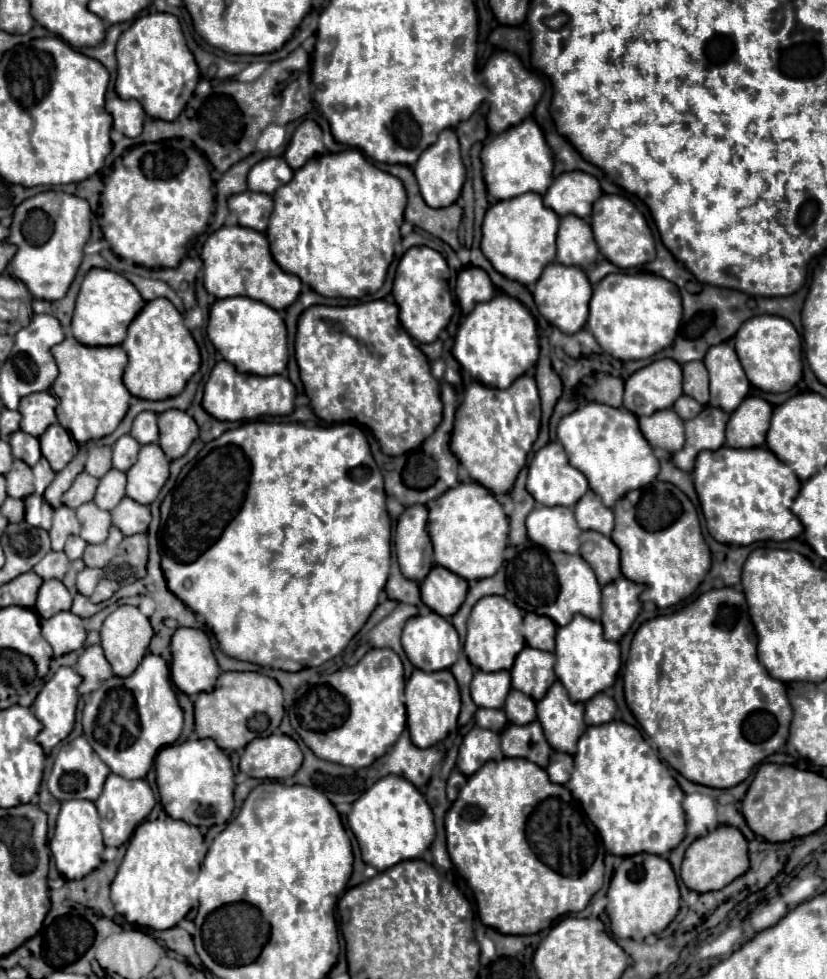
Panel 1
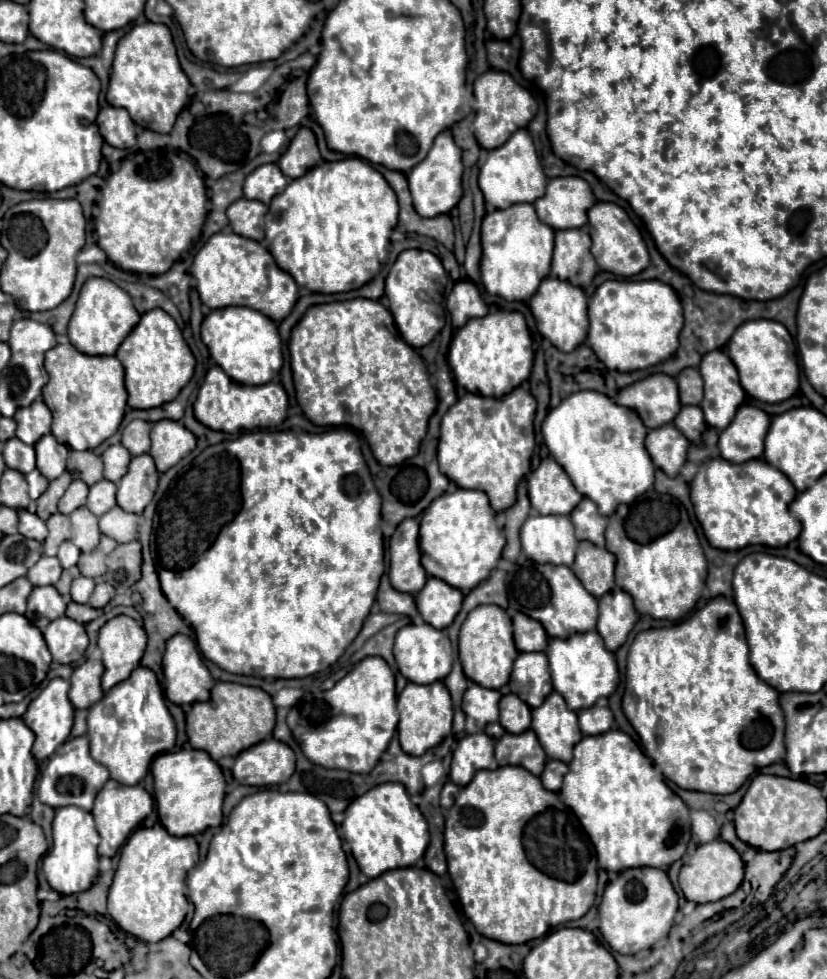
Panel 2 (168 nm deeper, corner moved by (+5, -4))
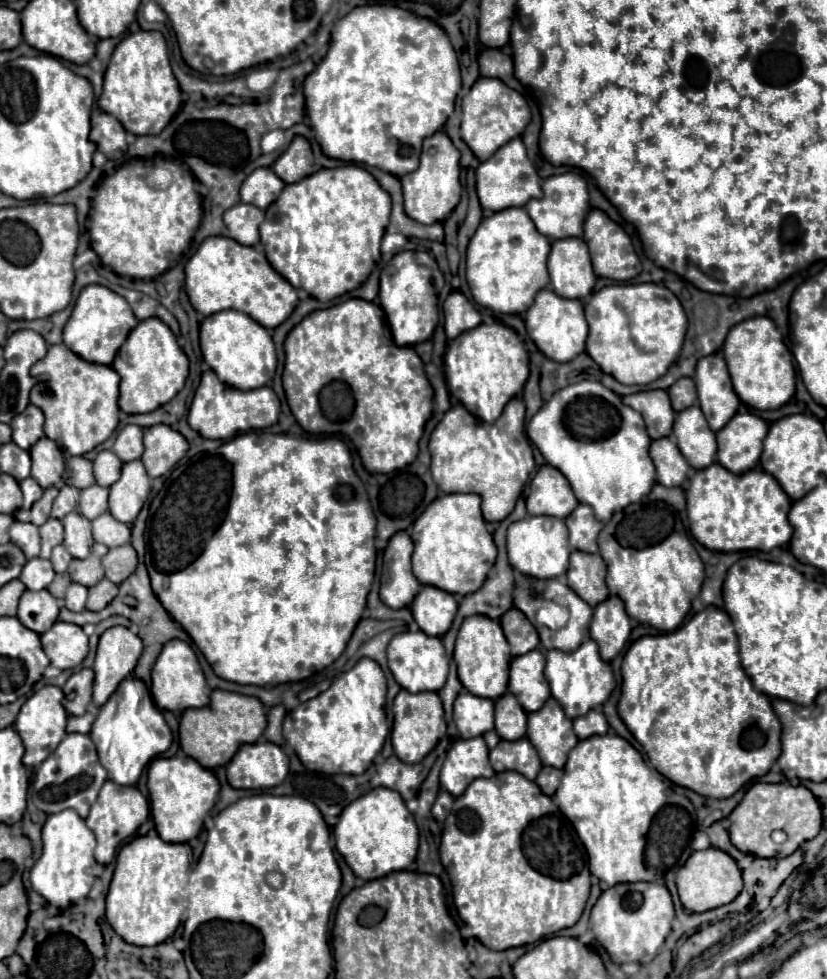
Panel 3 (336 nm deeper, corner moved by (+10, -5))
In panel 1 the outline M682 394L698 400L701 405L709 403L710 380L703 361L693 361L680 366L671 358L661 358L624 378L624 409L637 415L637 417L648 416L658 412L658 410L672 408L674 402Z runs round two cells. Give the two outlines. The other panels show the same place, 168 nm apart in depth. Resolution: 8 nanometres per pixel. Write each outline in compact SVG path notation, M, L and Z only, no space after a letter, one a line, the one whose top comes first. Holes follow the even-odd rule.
M671 358L655 360L644 368L637 370L624 378L624 409L637 417L648 416L667 408L672 408L674 402L682 396L682 366Z
M693 361L682 366L683 393L707 405L710 400L710 380L703 361Z

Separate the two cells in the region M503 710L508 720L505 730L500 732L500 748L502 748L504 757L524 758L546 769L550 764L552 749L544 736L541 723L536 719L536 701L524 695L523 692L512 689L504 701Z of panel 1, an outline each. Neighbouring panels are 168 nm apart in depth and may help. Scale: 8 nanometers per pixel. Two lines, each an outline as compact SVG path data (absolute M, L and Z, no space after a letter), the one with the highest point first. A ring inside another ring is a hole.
M519 690L508 693L503 710L510 724L525 725L536 719L536 701Z
M537 719L525 725L508 723L500 732L500 748L507 758L524 758L543 769L550 764L551 745Z

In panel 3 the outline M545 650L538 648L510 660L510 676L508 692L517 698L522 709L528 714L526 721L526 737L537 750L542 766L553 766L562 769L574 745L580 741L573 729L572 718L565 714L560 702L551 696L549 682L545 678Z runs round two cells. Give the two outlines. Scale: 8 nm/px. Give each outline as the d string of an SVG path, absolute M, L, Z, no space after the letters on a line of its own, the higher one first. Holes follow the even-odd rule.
M538 648L510 660L508 692L517 698L527 714L541 709L551 691L545 678L545 650Z
M549 697L541 709L528 714L526 737L537 750L542 766L553 766L556 769L564 768L571 749L580 741L573 729L572 718L565 714L560 702L554 697Z

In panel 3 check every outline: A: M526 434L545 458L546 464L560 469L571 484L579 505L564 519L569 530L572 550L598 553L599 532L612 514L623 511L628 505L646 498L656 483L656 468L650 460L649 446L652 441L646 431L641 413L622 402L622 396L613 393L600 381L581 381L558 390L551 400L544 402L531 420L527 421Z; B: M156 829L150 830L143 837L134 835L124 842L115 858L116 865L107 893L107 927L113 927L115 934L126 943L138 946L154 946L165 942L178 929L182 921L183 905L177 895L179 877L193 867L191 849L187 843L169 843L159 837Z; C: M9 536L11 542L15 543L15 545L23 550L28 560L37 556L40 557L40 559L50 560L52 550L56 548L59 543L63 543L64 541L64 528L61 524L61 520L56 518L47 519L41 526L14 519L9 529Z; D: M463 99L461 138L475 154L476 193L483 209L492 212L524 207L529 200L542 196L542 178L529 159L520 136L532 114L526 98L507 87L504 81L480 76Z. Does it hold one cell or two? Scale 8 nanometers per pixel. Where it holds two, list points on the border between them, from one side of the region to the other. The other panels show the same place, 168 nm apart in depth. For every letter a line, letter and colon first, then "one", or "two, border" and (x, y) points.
A: two, border (580, 504), (587, 504), (592, 509), (594, 516), (604, 523)
B: one
C: two, border (39, 526), (38, 532), (41, 542), (38, 556)
D: two, border (519, 137), (515, 136), (506, 141), (488, 157), (477, 163)

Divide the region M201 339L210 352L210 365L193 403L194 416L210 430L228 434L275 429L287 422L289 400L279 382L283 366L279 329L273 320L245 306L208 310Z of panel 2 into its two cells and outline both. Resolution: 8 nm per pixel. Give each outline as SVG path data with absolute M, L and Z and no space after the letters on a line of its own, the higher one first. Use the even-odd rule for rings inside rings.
M245 306L208 310L203 319L202 342L210 352L212 364L220 366L229 378L244 385L262 385L279 380L283 342L273 320Z
M215 364L210 365L205 376L193 403L194 416L205 428L236 434L254 429L275 429L280 424L286 424L289 400L279 380L262 385L244 385L229 378Z

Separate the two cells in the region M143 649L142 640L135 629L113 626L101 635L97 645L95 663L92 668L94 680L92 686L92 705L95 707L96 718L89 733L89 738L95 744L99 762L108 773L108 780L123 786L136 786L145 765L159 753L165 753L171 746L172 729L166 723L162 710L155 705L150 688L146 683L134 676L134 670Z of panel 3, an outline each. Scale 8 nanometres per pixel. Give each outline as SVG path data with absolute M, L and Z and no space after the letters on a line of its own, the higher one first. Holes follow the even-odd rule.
M117 625L104 631L99 639L99 645L97 645L94 659L95 663L92 665L94 671L92 705L95 709L101 707L105 702L107 702L123 679L134 674L142 649L142 640L139 638L139 635L136 634L133 627L128 628L122 627L122 625Z
M129 675L121 681L117 689L104 705L95 711L96 718L89 733L89 738L95 744L99 762L108 773L108 780L123 786L136 786L145 765L159 753L165 753L171 746L172 729L166 723L162 710L155 705L150 688L134 675Z

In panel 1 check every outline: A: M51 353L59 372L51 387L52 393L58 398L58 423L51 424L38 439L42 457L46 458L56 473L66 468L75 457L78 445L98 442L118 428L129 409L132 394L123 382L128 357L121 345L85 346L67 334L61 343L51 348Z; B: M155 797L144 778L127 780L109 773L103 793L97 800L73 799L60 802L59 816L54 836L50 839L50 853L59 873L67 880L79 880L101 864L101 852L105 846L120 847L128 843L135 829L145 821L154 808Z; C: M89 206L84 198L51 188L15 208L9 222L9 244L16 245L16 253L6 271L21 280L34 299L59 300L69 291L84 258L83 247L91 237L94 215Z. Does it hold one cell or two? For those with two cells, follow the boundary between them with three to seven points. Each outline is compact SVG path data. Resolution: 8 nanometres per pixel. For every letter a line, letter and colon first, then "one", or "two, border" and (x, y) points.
A: two, border (57, 423), (60, 423), (78, 444)
B: two, border (94, 801), (100, 823), (105, 845)
C: one

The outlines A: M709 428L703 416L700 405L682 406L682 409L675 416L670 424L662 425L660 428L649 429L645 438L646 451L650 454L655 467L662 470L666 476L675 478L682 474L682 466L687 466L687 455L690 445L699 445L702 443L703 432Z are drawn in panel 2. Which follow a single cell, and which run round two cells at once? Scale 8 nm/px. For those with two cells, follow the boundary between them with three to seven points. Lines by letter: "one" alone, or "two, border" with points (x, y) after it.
A: two, border (673, 423), (682, 434), (691, 444)

